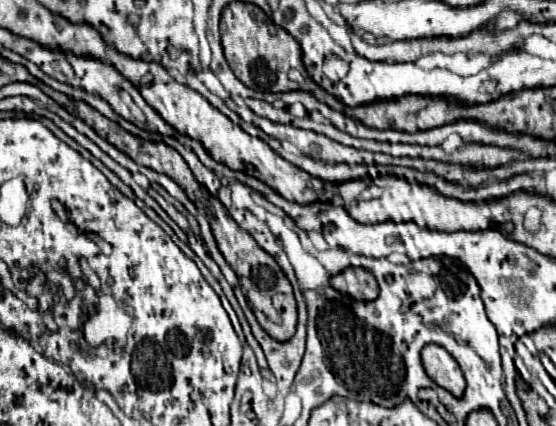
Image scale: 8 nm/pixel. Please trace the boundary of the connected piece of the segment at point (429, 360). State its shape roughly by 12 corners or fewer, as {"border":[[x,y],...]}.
{"border":[[440,345],[422,349],[426,373],[462,397],[466,381],[456,359]]}

